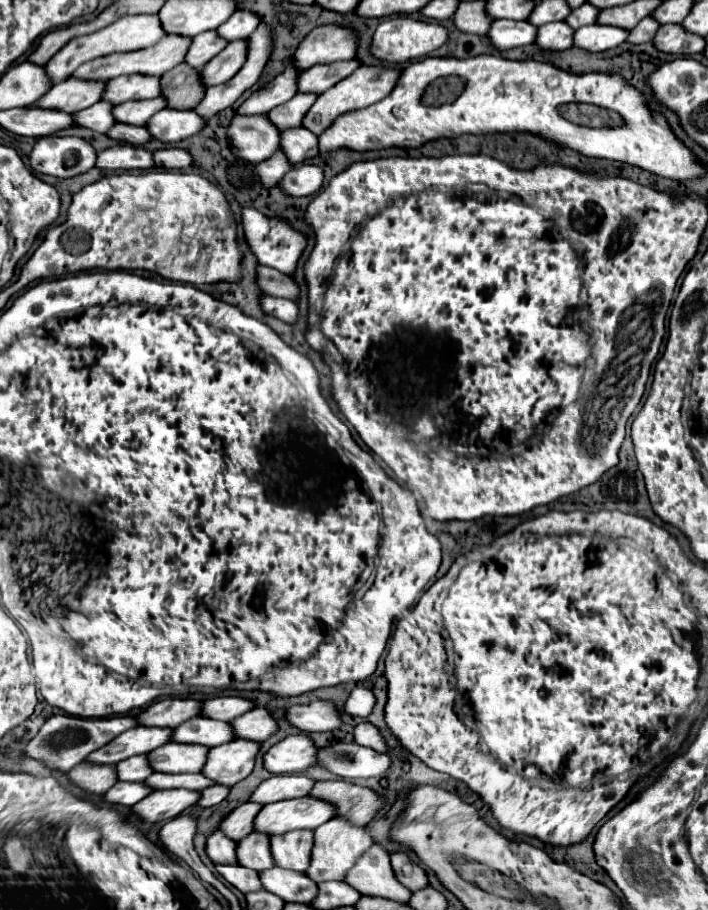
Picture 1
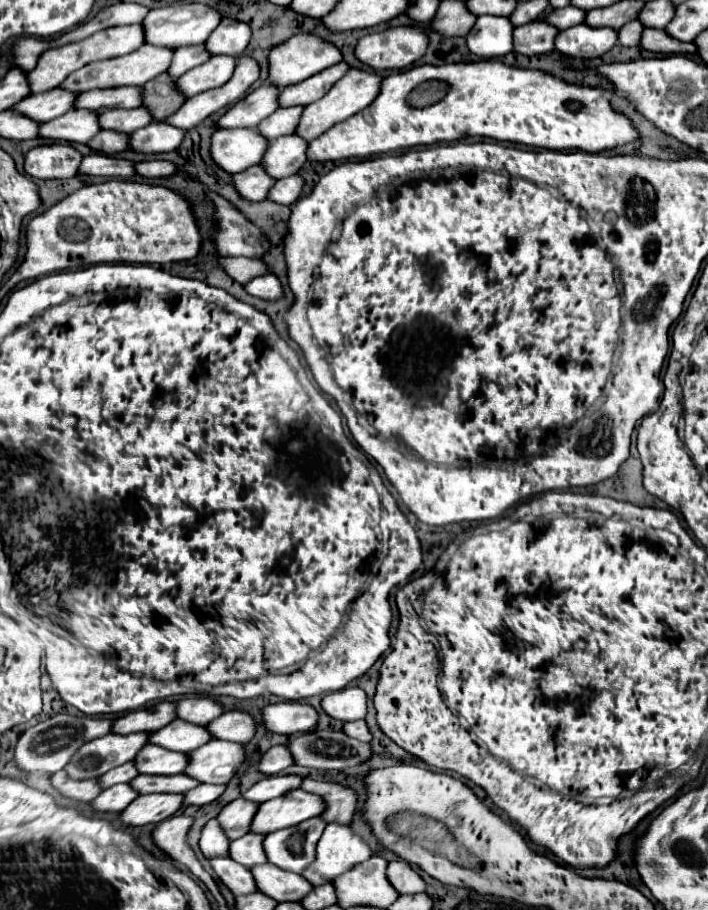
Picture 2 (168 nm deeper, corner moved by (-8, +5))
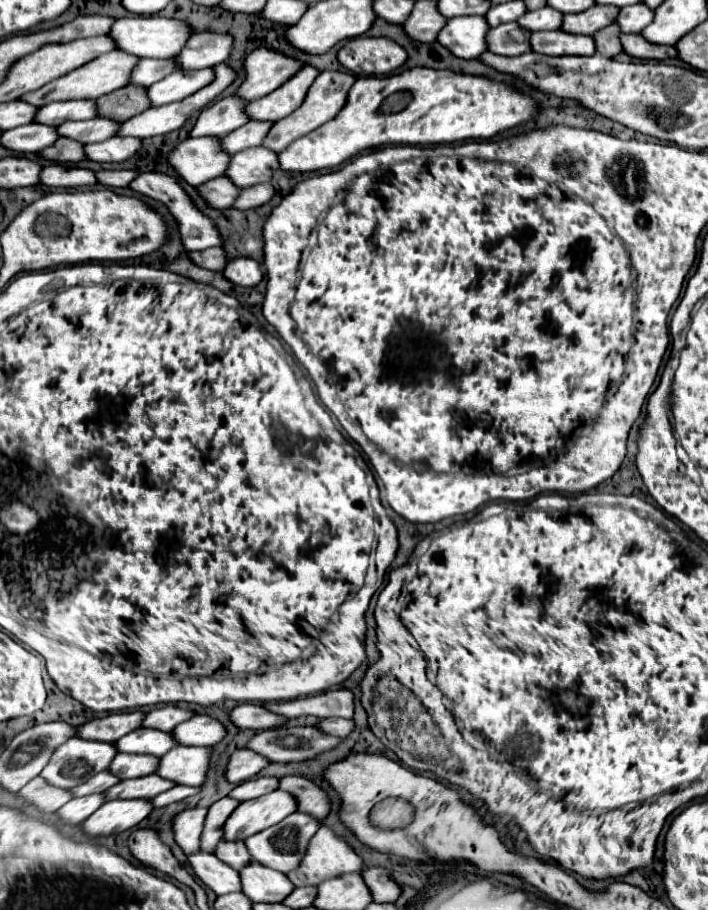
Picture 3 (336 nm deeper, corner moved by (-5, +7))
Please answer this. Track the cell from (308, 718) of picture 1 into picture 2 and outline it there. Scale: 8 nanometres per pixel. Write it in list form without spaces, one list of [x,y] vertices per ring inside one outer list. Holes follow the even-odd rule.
[[[283,701],[263,707],[263,725],[271,733],[293,735],[305,733],[317,723],[317,711],[311,705],[297,701]]]

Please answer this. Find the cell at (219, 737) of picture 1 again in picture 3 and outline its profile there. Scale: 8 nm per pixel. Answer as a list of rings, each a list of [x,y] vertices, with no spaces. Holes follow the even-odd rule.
[[[140,727],[126,737],[118,739],[118,751],[120,753],[144,753],[144,755],[156,755],[162,757],[166,755],[176,743],[176,737],[166,733],[166,731],[156,731],[156,729],[146,729]]]

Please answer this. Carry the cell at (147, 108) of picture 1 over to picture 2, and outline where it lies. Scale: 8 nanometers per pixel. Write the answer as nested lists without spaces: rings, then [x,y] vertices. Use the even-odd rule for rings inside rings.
[[[137,107],[137,109],[113,109],[113,111],[105,111],[99,115],[99,125],[101,129],[107,131],[117,131],[117,133],[133,133],[145,125],[149,125],[153,121],[153,117],[149,115],[149,111],[145,107]]]

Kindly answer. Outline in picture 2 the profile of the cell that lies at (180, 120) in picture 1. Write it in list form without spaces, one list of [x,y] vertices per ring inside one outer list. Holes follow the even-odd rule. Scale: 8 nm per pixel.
[[[153,121],[151,125],[129,135],[129,149],[135,153],[165,153],[173,151],[183,141],[183,131],[167,123]]]

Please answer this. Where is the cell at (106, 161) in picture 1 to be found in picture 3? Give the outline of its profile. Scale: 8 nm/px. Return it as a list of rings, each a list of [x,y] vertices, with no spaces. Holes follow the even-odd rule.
[[[50,163],[42,171],[42,185],[48,187],[84,187],[84,185],[94,185],[96,173],[92,169],[84,167],[70,167],[62,163]]]

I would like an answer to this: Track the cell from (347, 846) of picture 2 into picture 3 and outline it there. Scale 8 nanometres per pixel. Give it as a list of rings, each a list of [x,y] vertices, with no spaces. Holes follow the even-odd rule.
[[[322,825],[312,837],[302,863],[298,865],[298,869],[290,871],[288,877],[292,883],[296,883],[296,887],[306,887],[320,885],[326,879],[360,869],[362,859],[354,853],[354,849],[330,827]]]

